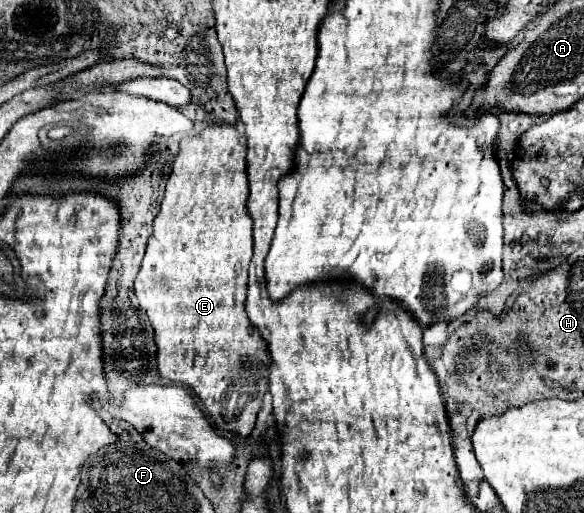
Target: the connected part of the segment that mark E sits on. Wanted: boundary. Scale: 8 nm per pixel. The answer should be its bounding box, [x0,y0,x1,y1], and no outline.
[135,125,269,439]

